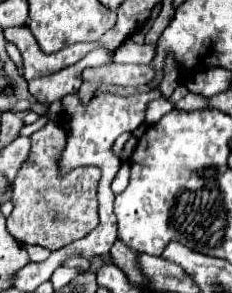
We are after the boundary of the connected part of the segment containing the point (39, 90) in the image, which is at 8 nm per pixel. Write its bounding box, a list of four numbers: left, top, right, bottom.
[27,50,111,104]

